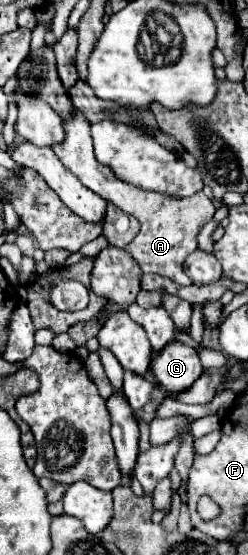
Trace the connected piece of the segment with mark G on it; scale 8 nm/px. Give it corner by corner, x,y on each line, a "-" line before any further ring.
178,341
168,343
160,353
156,353
150,363
150,369
156,381
172,395
190,389
204,371
198,353

